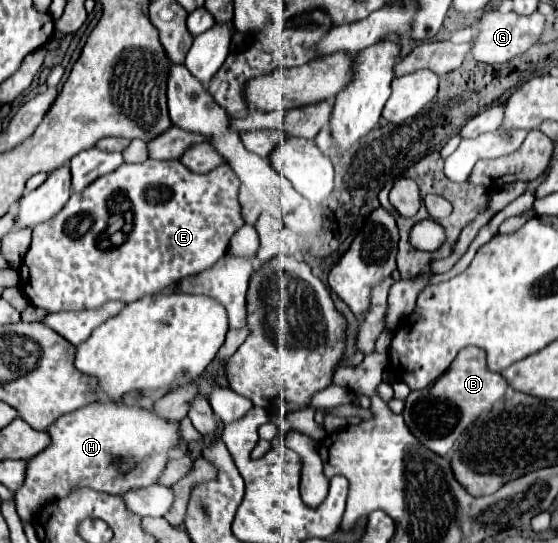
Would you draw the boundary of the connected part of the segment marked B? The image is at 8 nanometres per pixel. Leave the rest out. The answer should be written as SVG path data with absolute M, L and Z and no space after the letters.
M466 347L458 353L452 365L436 383L426 389L412 391L406 399L404 421L412 435L438 455L446 455L460 439L462 431L472 425L480 413L490 411L492 405L506 395L508 381L500 373L492 373L486 365L486 351L480 347Z

